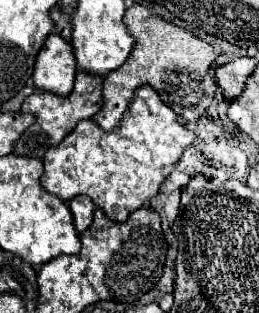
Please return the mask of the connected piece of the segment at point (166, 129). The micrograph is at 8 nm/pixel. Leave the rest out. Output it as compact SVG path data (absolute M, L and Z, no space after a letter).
M143 86L133 96L113 132L107 134L93 120L83 120L59 146L49 148L43 158L45 172L41 176L41 186L63 202L85 194L107 218L125 222L133 210L147 204L147 200L159 192L165 172L181 158L183 148L193 140L195 134L177 120L177 114L159 94Z

